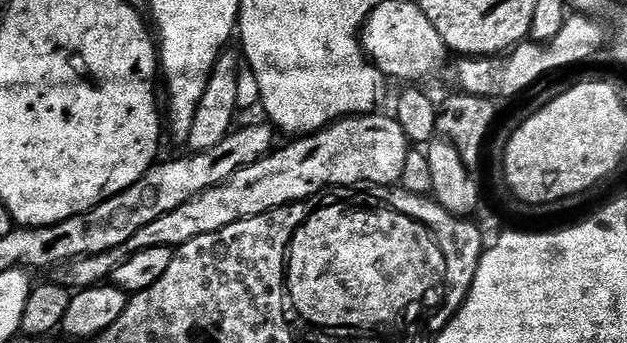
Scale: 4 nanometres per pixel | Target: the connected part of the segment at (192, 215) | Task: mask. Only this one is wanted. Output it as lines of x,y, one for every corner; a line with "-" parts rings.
372,113
369,115
352,115
350,119
339,119
336,123
330,123
320,131
311,135
296,138
288,147
272,150
270,155
258,159
253,165
242,167
233,177
229,177
221,185
213,189
205,189
197,197
185,201
185,205
177,205
173,213
165,213
165,217
157,217
141,233
133,233
125,245
121,245
112,251
86,255
80,259
70,259
68,263
60,263
54,268
54,282
60,283
68,289
82,289
85,287
98,287
104,281
114,276
117,265
121,265
131,256
132,251
141,249
153,249
154,247
169,247
178,249
183,247
193,237
205,237
205,233
217,233
217,229
225,229
225,225
233,225
242,219
252,219
261,213
276,211
278,207
285,207
288,203
301,203
304,199
310,199
328,189
355,189
360,185
371,187
389,187
400,182
402,169
405,167
409,144
405,137
405,129
390,114

